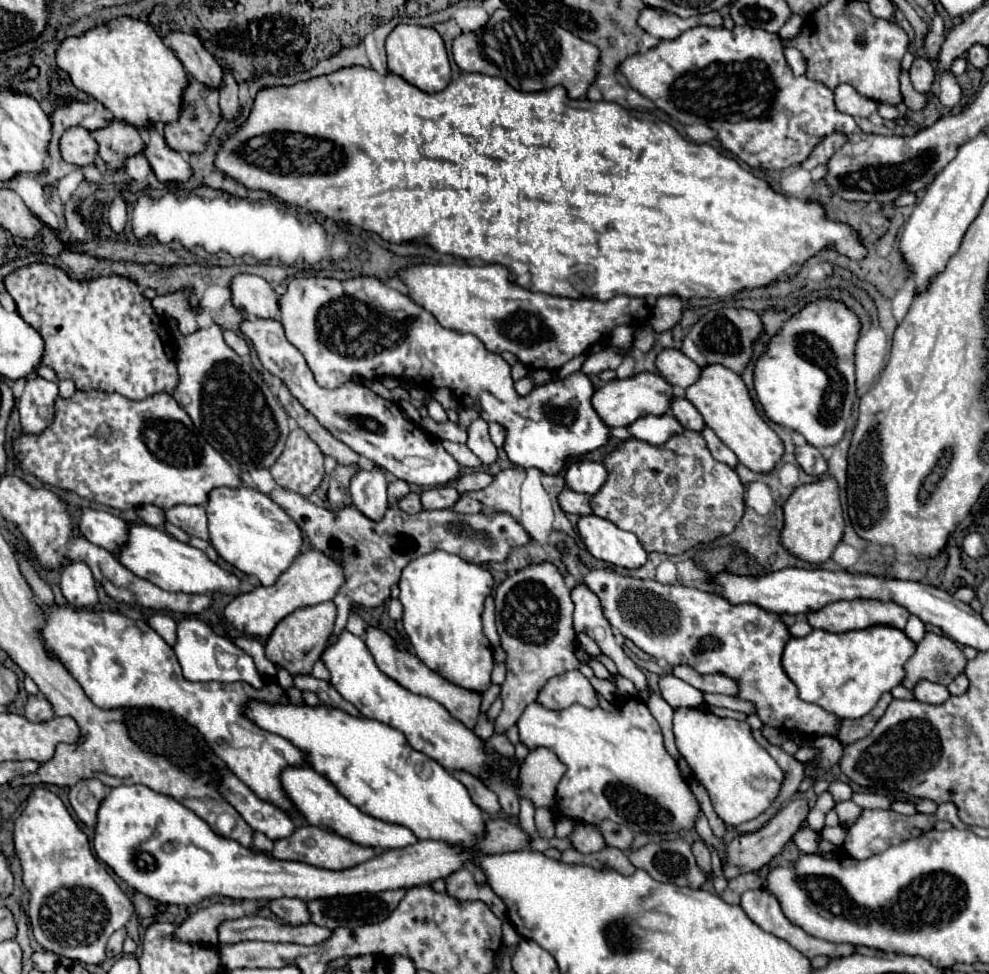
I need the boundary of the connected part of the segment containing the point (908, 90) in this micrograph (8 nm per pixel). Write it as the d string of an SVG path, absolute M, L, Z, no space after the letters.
M907 71L901 73L901 93L903 93L905 105L907 105L911 111L921 111L921 109L925 109L925 105L929 103L929 97L927 97L925 93L917 93L917 91L911 87L909 73L907 73Z

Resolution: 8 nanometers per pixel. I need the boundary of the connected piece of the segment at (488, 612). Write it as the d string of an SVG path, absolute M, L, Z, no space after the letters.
M493 597L485 599L485 611L483 611L483 633L489 639L493 647L499 645L499 635L495 631L495 603Z

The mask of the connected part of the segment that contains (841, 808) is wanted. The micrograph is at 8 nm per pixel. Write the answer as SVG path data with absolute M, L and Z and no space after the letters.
M843 801L843 803L837 803L835 805L837 809L837 815L839 815L839 821L841 825L849 827L851 823L855 823L855 819L859 817L859 811L863 811L859 805L855 805L853 801Z

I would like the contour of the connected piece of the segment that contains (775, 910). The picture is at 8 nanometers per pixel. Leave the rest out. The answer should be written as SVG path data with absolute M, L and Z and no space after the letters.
M755 889L755 891L745 891L743 897L741 897L741 907L743 911L747 913L747 917L757 923L763 931L767 933L773 933L775 937L779 939L785 939L787 943L791 943L797 951L801 951L805 957L815 957L815 955L827 955L827 957L843 957L843 955L851 955L855 953L855 945L849 945L849 943L841 943L841 945L835 945L835 943L829 943L829 941L823 941L823 939L817 939L817 937L811 937L807 935L803 929L795 927L781 911L779 907L779 901L767 891L767 889Z

